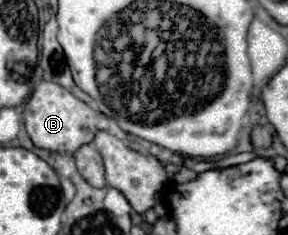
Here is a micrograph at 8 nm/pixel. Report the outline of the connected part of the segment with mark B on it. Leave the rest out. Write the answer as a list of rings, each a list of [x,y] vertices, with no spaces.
[[[41,81],[33,89],[31,97],[25,103],[23,119],[33,145],[47,151],[57,151],[57,153],[75,153],[81,145],[91,143],[97,131],[107,131],[109,127],[109,119],[105,115],[97,115],[81,99],[77,99],[67,89],[51,81]]]

